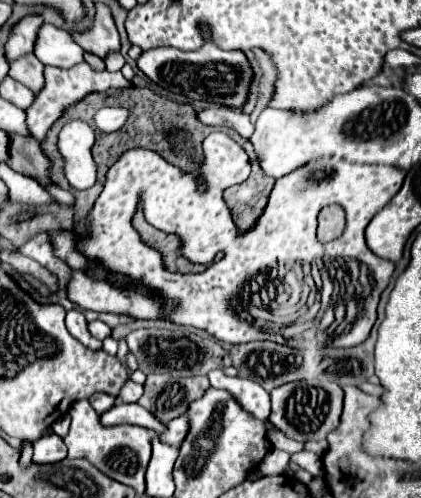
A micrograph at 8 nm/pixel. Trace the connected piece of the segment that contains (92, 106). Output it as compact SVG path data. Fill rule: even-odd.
M126 87L126 89L108 89L104 93L88 93L88 97L84 97L84 101L78 101L76 105L68 107L68 111L62 115L64 121L70 121L70 119L82 119L86 123L92 125L94 133L96 133L96 143L92 147L92 155L94 155L94 161L96 161L96 167L98 167L98 179L96 183L86 189L86 191L76 191L72 189L64 177L60 175L60 171L56 169L56 165L52 165L50 169L50 179L60 185L62 189L68 189L74 197L76 197L76 215L74 215L74 228L78 229L80 233L88 237L88 231L86 231L85 218L88 209L94 205L96 197L100 195L102 191L102 181L108 173L108 169L116 163L116 159L126 151L126 149L134 149L134 147L142 147L142 149L150 149L150 151L156 151L160 153L168 163L174 163L174 165L200 165L202 161L202 141L204 137L212 131L212 127L206 127L204 123L196 121L196 113L190 105L184 105L184 103L176 103L176 101L170 101L170 99L164 99L156 93L152 93L150 89L138 89L138 87ZM102 107L124 107L128 109L128 119L124 123L124 127L120 131L114 131L114 133L104 133L100 131L98 127L94 127L94 113Z

